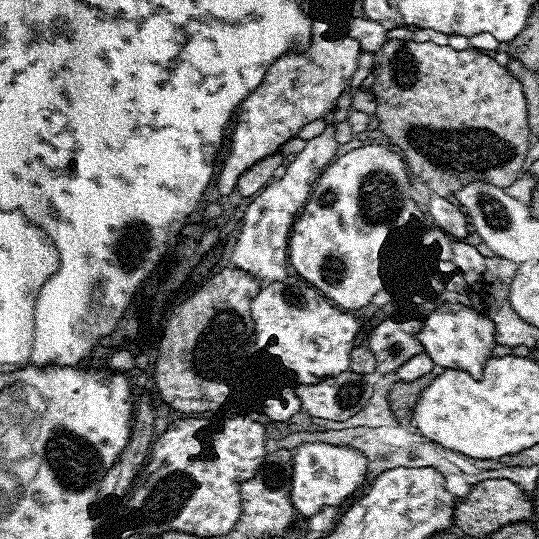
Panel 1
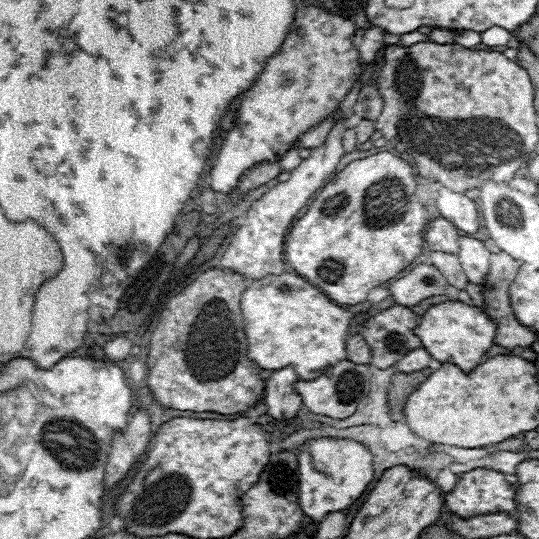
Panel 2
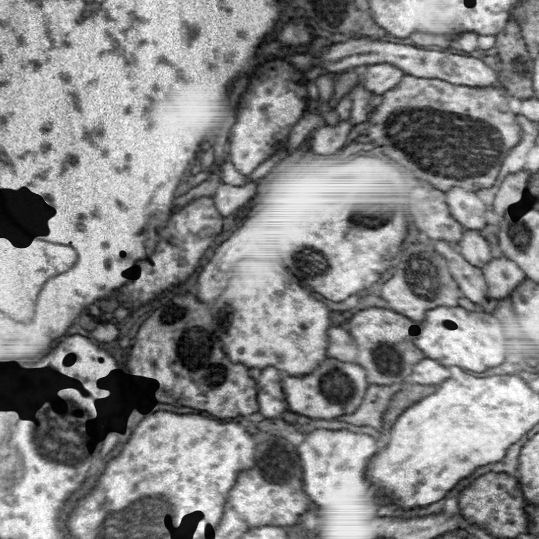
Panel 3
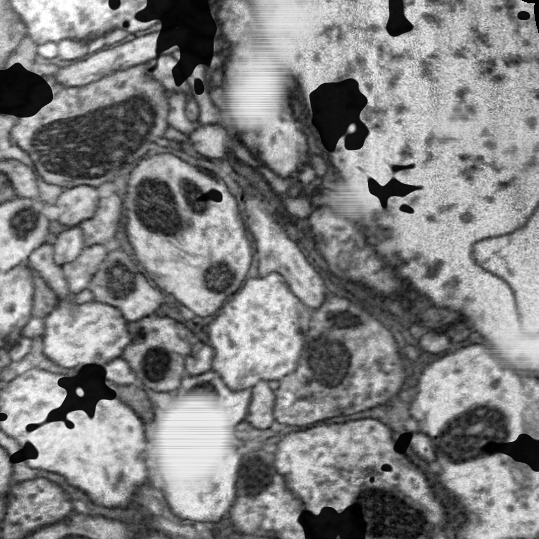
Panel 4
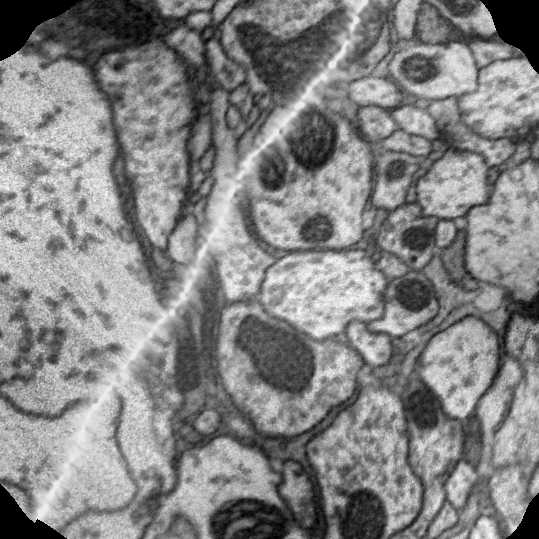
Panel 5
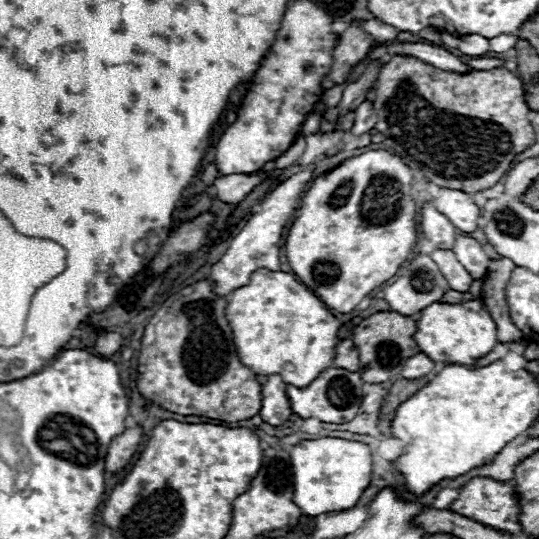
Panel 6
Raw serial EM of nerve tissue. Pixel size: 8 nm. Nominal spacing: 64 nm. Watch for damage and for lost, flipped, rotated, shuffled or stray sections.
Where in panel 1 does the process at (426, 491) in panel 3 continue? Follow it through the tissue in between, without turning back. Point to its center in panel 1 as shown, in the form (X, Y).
(514, 406)

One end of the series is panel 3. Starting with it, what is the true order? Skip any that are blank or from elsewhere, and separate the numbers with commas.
3, 4, 6, 5, 2, 1

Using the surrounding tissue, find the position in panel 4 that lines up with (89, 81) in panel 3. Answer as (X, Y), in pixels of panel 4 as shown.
(441, 88)

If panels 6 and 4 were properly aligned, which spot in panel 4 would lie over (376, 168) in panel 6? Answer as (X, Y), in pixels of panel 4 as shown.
(162, 171)

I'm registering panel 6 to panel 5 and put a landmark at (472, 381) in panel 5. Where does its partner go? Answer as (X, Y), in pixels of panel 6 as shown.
(330, 495)

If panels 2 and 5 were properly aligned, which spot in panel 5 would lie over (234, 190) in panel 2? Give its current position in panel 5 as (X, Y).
(177, 242)

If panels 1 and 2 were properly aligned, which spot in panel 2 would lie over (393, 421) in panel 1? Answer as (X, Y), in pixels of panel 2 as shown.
(392, 418)

